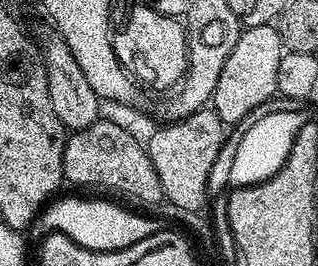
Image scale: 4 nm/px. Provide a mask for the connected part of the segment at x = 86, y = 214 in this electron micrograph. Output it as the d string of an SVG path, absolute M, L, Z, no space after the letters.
M65 197L59 201L54 200L48 204L38 216L37 221L29 228L30 238L35 241L41 240L48 232L63 233L72 239L73 242L79 243L89 250L119 250L125 249L128 246L133 246L135 243L148 235L162 232L163 225L157 219L139 215L129 209L123 209L121 206L107 201L105 199L83 199L81 197Z

